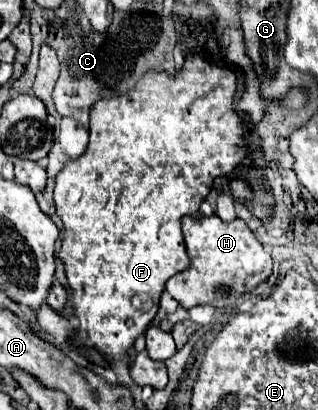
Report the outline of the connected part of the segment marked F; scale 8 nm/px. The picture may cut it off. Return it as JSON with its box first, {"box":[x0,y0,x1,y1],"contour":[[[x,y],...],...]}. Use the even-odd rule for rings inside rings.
{"box":[54,54,250,358],"contour":[[[188,54],[184,60],[184,66],[180,72],[168,74],[164,70],[150,70],[142,76],[136,86],[120,96],[110,96],[104,100],[98,100],[92,110],[90,110],[90,144],[86,152],[74,160],[68,160],[60,174],[56,176],[56,188],[54,188],[54,206],[56,214],[64,222],[64,240],[62,240],[62,250],[60,258],[64,260],[66,266],[66,278],[72,290],[72,306],[74,314],[80,320],[80,326],[76,330],[76,336],[72,338],[74,348],[96,348],[104,356],[120,358],[126,354],[126,350],[134,344],[134,340],[148,330],[152,324],[156,312],[158,312],[158,302],[160,294],[164,290],[164,284],[170,276],[182,272],[188,268],[188,254],[186,246],[182,240],[182,230],[180,230],[180,220],[184,214],[198,212],[200,204],[208,196],[214,178],[230,174],[250,152],[250,144],[244,138],[244,128],[242,128],[242,116],[236,110],[234,96],[236,96],[238,80],[234,70],[227,67],[220,67],[213,62],[201,57],[198,54]]]}

